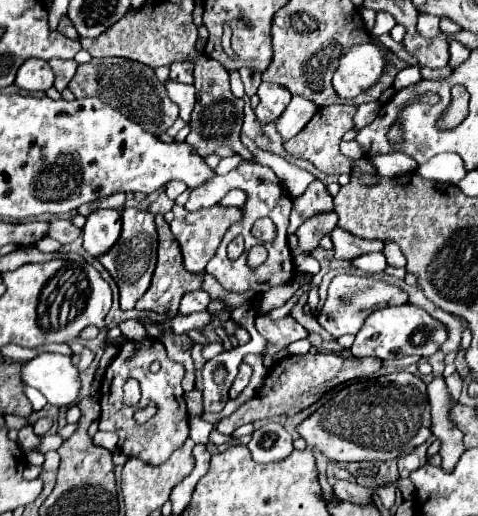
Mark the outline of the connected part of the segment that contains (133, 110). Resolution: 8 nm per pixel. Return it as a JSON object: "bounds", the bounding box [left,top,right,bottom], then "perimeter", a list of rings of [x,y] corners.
{"bounds":[69,58,179,136],"perimeter":[[[93,58],[91,62],[81,64],[73,82],[69,84],[69,90],[75,94],[75,98],[97,96],[103,102],[111,102],[113,108],[133,122],[139,122],[155,136],[165,132],[179,114],[177,106],[167,98],[165,86],[157,80],[155,72],[149,66],[127,58]]]}

